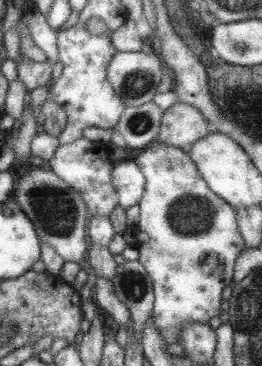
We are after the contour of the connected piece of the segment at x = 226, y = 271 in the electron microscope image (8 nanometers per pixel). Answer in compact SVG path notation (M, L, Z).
M154 140L151 144L140 150L134 161L142 170L146 181L144 195L140 202L138 202L140 219L138 219L139 229L138 233L136 233L134 245L139 251L140 263L146 268L146 272L148 272L153 283L152 287L154 290L155 302L153 305L152 322L154 322L154 326L160 330L162 338L166 340L166 345L175 342L180 343L180 330L184 328L184 324L188 324L188 322L210 323L212 317L221 314L220 307L222 305L222 292L227 285L232 284L236 259L238 259L240 253L246 249L244 238L237 225L237 208L232 207L232 205L224 201L220 196L217 196L216 193L208 187L208 184L199 172L197 165L192 161L192 157L190 157L189 153L186 153L183 149Z

